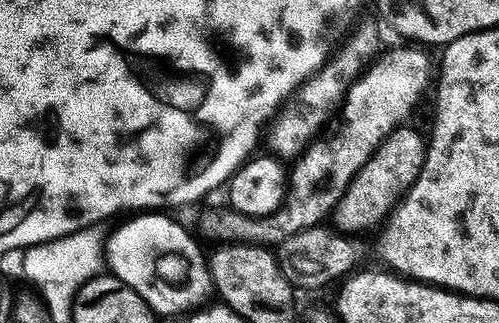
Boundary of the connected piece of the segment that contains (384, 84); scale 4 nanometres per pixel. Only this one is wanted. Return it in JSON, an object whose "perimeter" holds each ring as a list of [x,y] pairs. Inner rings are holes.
{"perimeter":[[[404,47],[408,48],[381,51],[349,84],[338,112],[344,121],[325,140],[313,139],[295,161],[296,169],[291,169],[284,205],[273,216],[247,216],[231,210],[208,212],[200,224],[201,230],[208,236],[217,236],[220,242],[278,246],[303,228],[323,225],[327,221],[324,219],[333,215],[354,174],[366,166],[376,147],[407,121],[404,119],[415,110],[416,103],[433,83],[434,60],[423,52],[423,47]]]}

